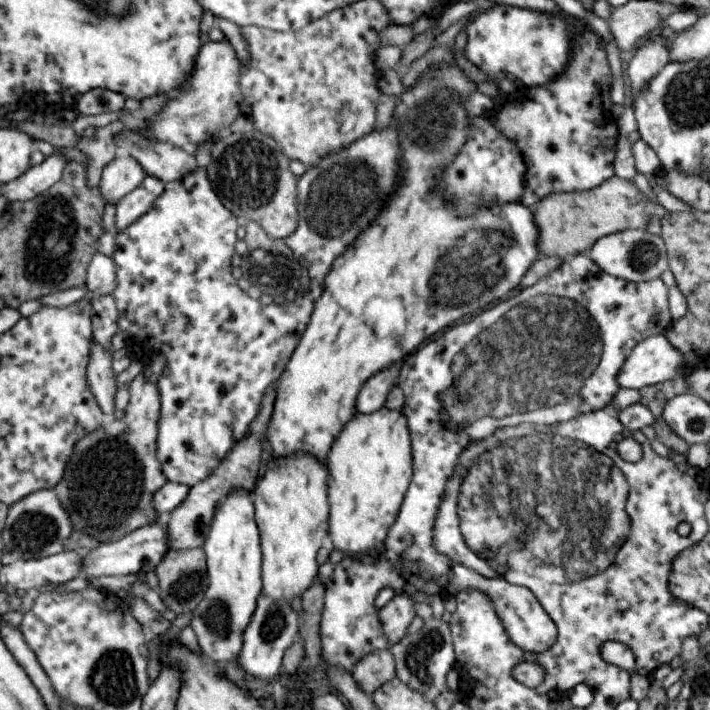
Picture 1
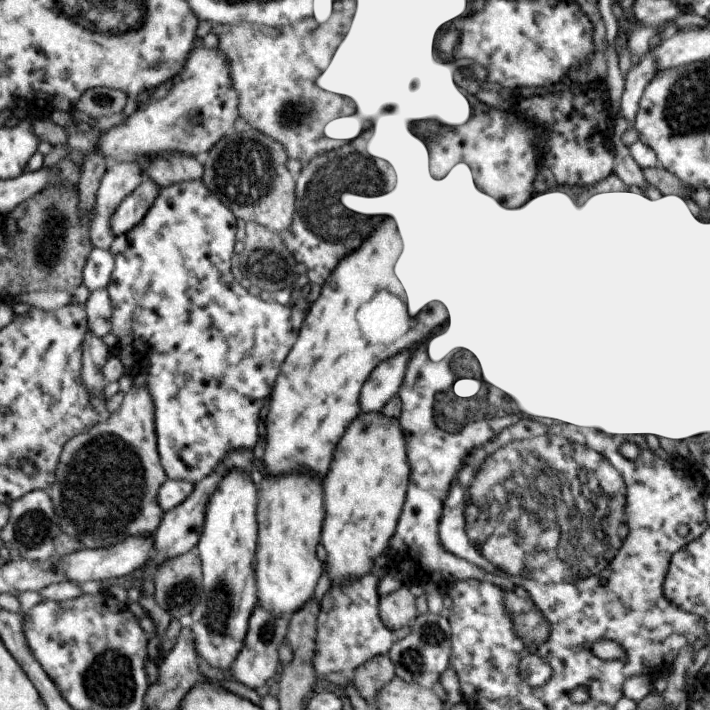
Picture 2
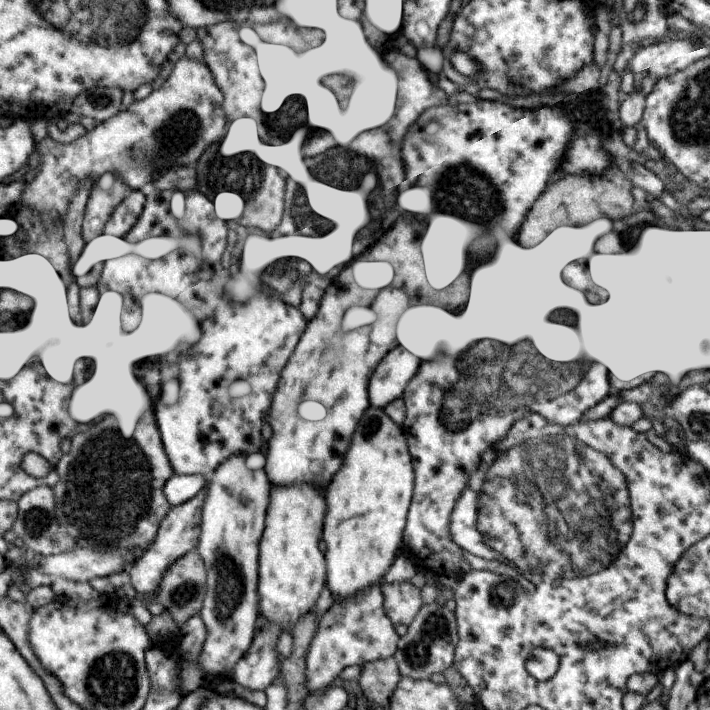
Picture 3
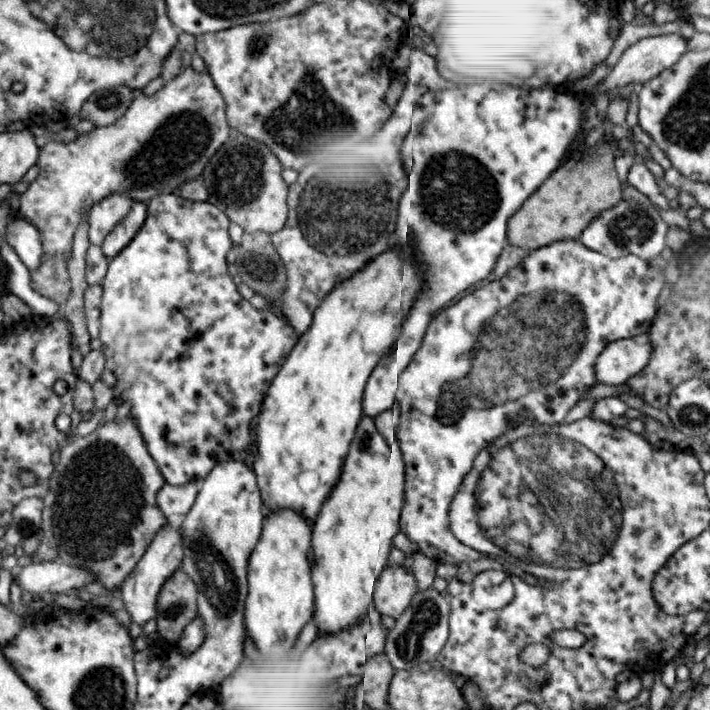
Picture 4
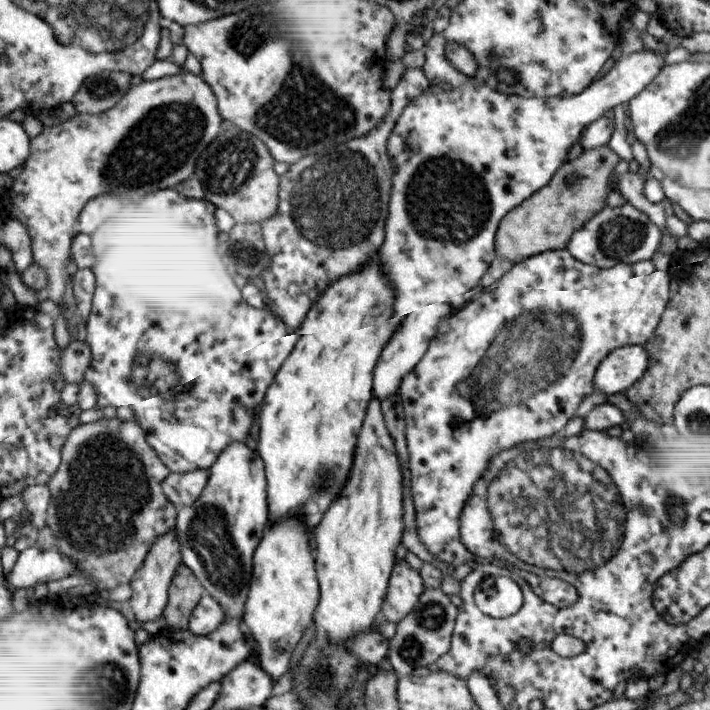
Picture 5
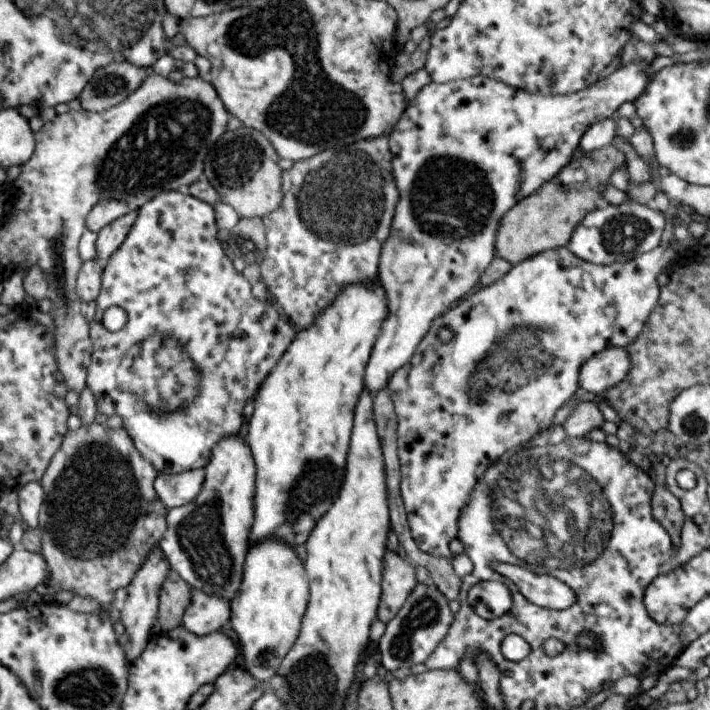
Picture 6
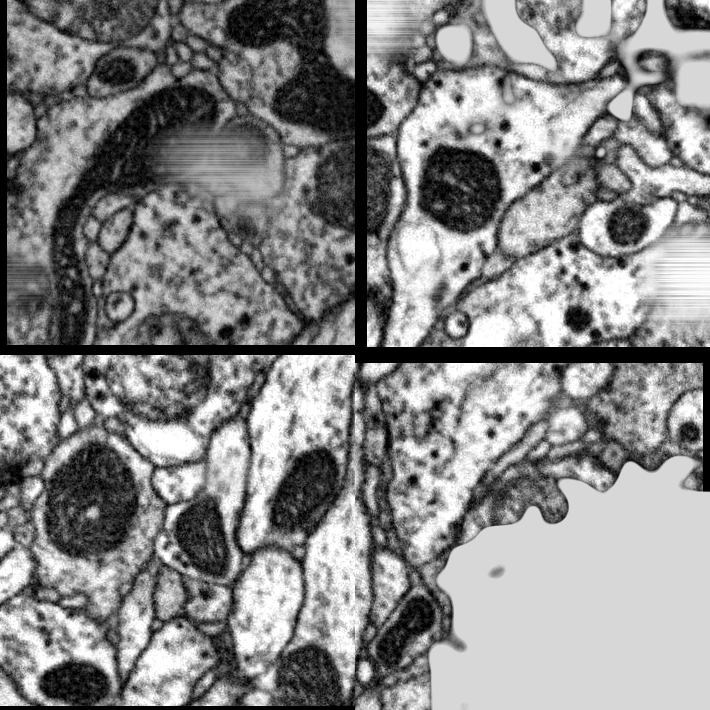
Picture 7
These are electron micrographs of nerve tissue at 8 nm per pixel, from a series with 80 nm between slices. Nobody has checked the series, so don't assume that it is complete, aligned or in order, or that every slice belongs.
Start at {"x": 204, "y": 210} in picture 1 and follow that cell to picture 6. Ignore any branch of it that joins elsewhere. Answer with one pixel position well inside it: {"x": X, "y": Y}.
{"x": 171, "y": 277}

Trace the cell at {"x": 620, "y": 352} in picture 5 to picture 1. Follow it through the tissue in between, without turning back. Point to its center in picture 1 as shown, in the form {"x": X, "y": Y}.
{"x": 656, "y": 360}

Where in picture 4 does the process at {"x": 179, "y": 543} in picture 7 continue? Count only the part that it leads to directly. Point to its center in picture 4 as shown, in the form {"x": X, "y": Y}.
{"x": 224, "y": 527}

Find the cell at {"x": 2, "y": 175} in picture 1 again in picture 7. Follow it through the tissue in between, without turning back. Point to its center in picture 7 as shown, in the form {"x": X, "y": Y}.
{"x": 14, "y": 129}

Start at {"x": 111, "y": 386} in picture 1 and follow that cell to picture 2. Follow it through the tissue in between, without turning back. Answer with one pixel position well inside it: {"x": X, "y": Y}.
{"x": 95, "y": 352}

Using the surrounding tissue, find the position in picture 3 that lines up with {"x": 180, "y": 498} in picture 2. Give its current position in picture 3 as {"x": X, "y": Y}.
{"x": 187, "y": 495}

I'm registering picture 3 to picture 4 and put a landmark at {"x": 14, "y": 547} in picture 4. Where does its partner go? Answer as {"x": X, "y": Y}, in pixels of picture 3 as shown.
{"x": 21, "y": 535}

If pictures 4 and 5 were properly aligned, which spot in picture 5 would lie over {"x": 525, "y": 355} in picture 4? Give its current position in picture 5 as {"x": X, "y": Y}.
{"x": 532, "y": 362}

